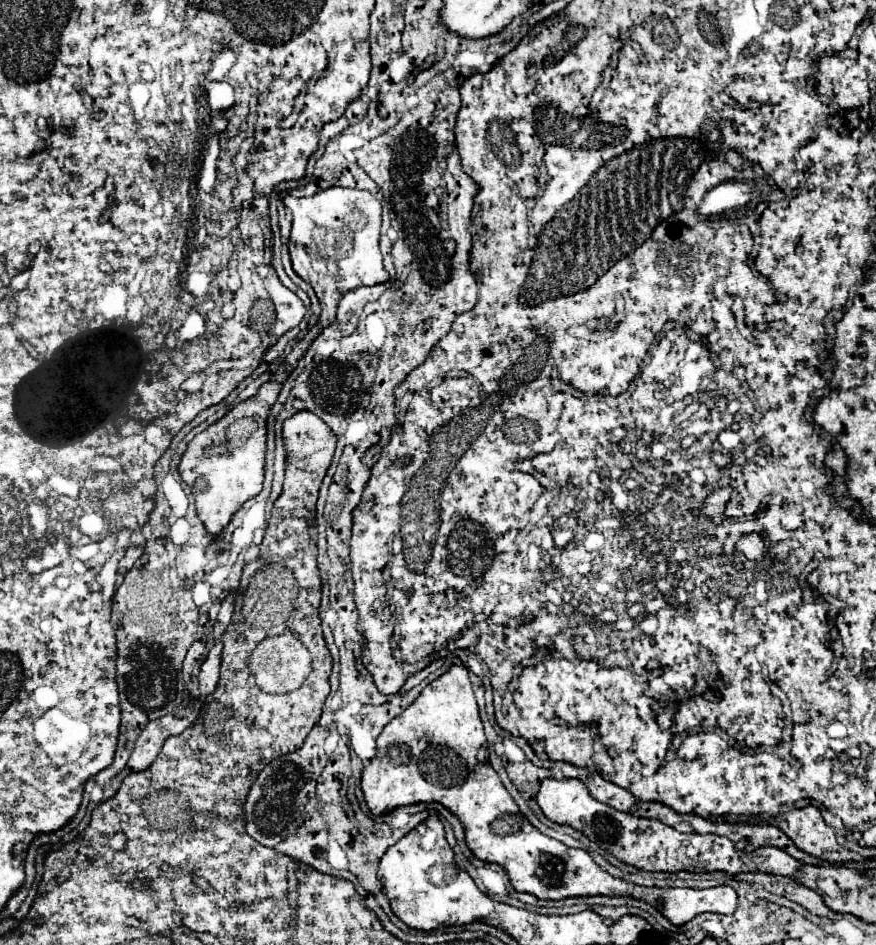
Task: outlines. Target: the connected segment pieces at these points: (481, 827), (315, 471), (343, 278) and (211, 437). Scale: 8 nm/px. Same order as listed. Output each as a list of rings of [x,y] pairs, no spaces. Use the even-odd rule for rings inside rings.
[[[451,666],[445,674],[427,684],[419,698],[379,734],[377,752],[361,776],[361,790],[369,810],[379,816],[405,804],[443,804],[461,820],[467,834],[467,846],[479,860],[501,864],[515,890],[535,894],[541,900],[595,894],[633,896],[653,904],[675,926],[683,926],[701,912],[735,912],[737,894],[731,886],[715,886],[707,890],[637,886],[601,870],[585,850],[567,848],[537,832],[537,828],[521,814],[491,764],[481,764],[475,758],[485,742],[469,670],[465,666]]]
[[[301,410],[295,416],[287,418],[283,424],[283,440],[287,452],[287,470],[285,470],[285,484],[283,492],[275,504],[279,512],[293,512],[297,508],[307,508],[315,514],[315,502],[319,494],[321,480],[331,466],[331,458],[335,452],[335,434],[333,430],[313,412]]]
[[[327,188],[311,198],[285,196],[285,206],[293,212],[293,230],[289,238],[289,252],[293,270],[313,286],[319,304],[319,322],[299,340],[287,356],[289,364],[297,364],[311,342],[327,328],[335,316],[337,304],[343,294],[357,286],[373,286],[389,280],[383,268],[383,258],[379,252],[379,228],[381,228],[381,204],[365,190],[351,188]]]
[[[277,378],[265,382],[259,392],[237,404],[221,420],[197,434],[179,464],[179,474],[193,490],[195,506],[201,522],[211,536],[219,536],[235,512],[253,496],[261,492],[263,484],[263,464],[265,464],[265,436],[267,436],[267,416],[271,406],[277,402],[283,382]]]

